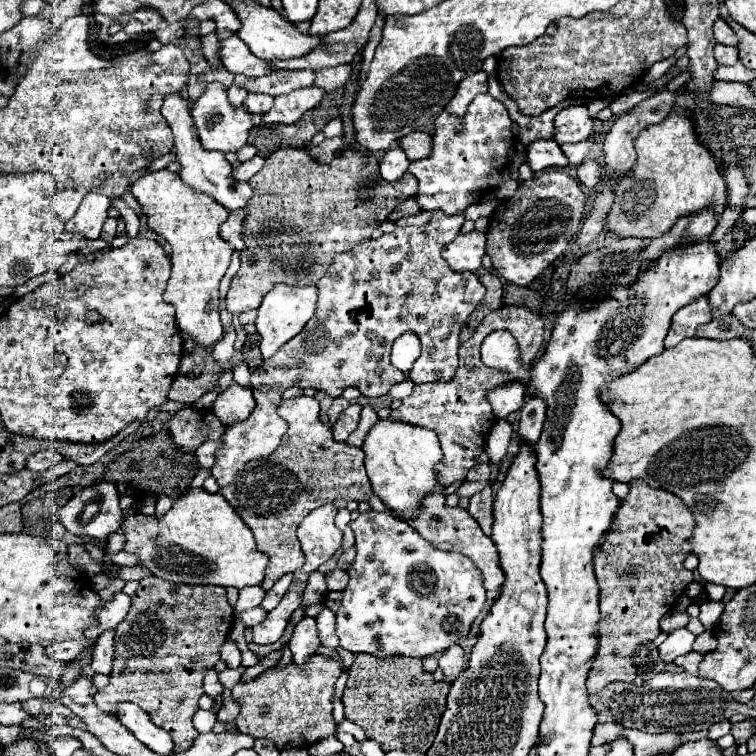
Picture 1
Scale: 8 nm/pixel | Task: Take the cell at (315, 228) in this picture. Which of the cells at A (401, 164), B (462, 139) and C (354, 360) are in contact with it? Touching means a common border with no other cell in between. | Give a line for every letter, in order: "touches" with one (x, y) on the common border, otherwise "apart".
A: touches (382, 176)
B: touches (416, 179)
C: touches (339, 253)

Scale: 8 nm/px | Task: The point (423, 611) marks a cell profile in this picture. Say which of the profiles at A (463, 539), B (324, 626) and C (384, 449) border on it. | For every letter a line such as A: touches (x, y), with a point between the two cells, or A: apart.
A: touches (448, 551)
B: touches (335, 630)
C: touches (396, 514)

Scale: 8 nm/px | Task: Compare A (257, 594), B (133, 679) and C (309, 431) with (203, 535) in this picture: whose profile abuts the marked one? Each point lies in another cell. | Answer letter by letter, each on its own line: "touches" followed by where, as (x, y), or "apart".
A: touches (249, 585)
B: touches (186, 583)
C: touches (250, 531)

